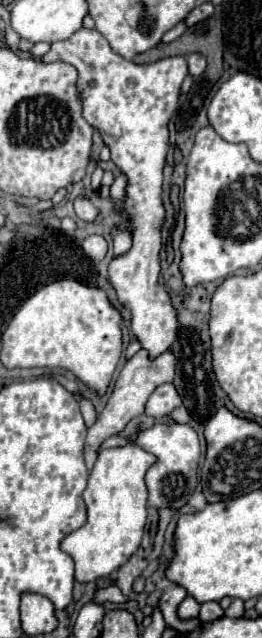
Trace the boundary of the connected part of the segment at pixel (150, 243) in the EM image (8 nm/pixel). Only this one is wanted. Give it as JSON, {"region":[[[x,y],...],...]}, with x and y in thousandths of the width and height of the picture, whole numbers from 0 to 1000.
{"region":[[[321,42],[275,58],[214,64],[160,96],[252,96],[298,108],[298,143],[313,146],[321,187],[382,202],[397,224],[427,237],[427,252],[489,274],[481,328],[511,350],[511,381],[473,403],[427,406],[412,428],[450,472],[504,491],[504,522],[588,566],[641,550],[672,531],[672,487],[641,459],[603,444],[618,390],[611,356],[626,346],[611,303],[618,265],[649,234],[641,190],[672,174],[687,133],[718,118],[718,99],[702,89],[641,89],[573,102],[519,102],[443,86],[389,52]]]}

